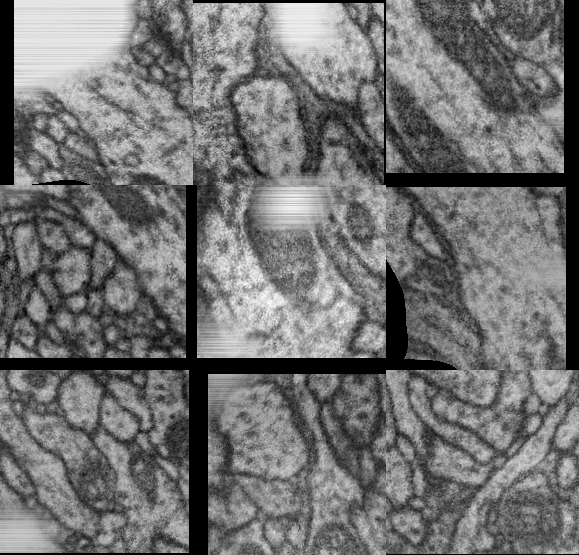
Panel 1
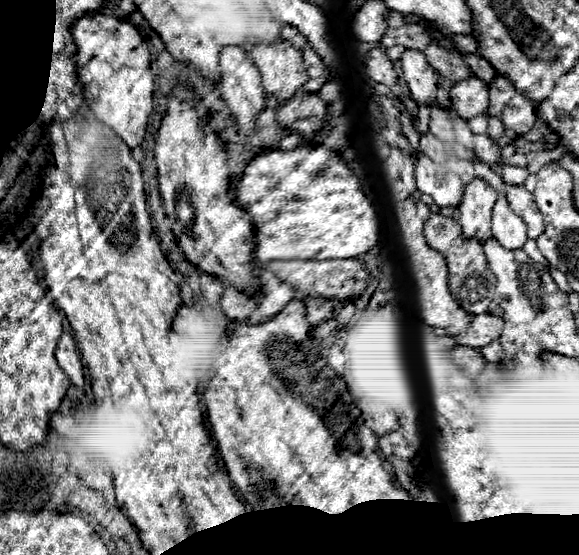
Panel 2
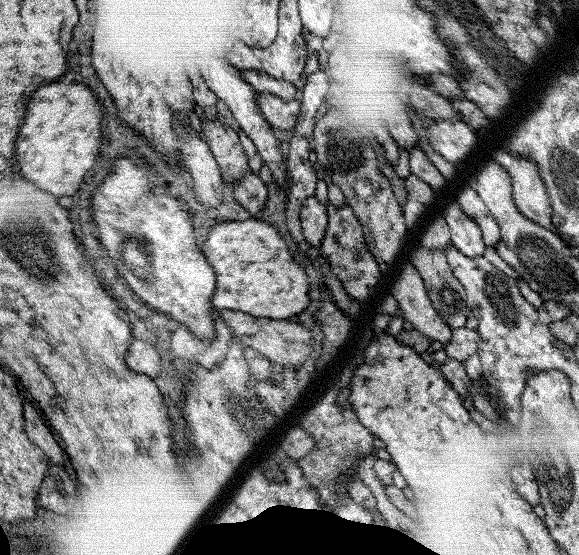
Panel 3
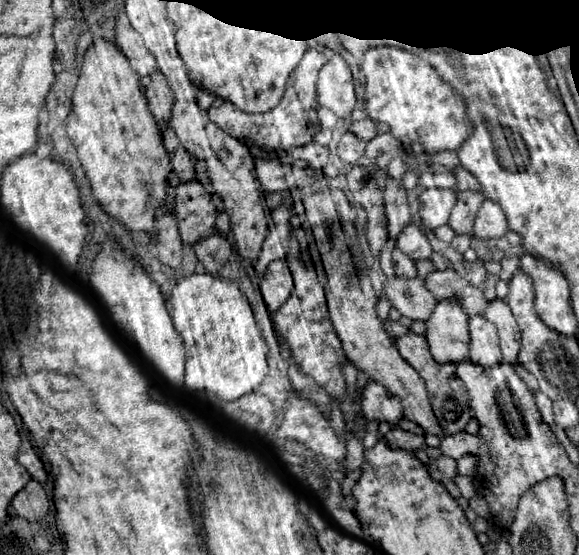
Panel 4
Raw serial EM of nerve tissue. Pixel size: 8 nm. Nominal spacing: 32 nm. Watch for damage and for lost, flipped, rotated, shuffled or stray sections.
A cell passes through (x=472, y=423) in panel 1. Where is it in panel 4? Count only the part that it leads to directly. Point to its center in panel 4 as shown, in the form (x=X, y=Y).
(x=294, y=123)

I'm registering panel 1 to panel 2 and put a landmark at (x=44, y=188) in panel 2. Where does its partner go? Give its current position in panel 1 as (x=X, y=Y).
(x=209, y=232)

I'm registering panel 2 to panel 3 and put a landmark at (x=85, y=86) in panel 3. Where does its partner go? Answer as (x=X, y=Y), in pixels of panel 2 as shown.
(x=128, y=23)

